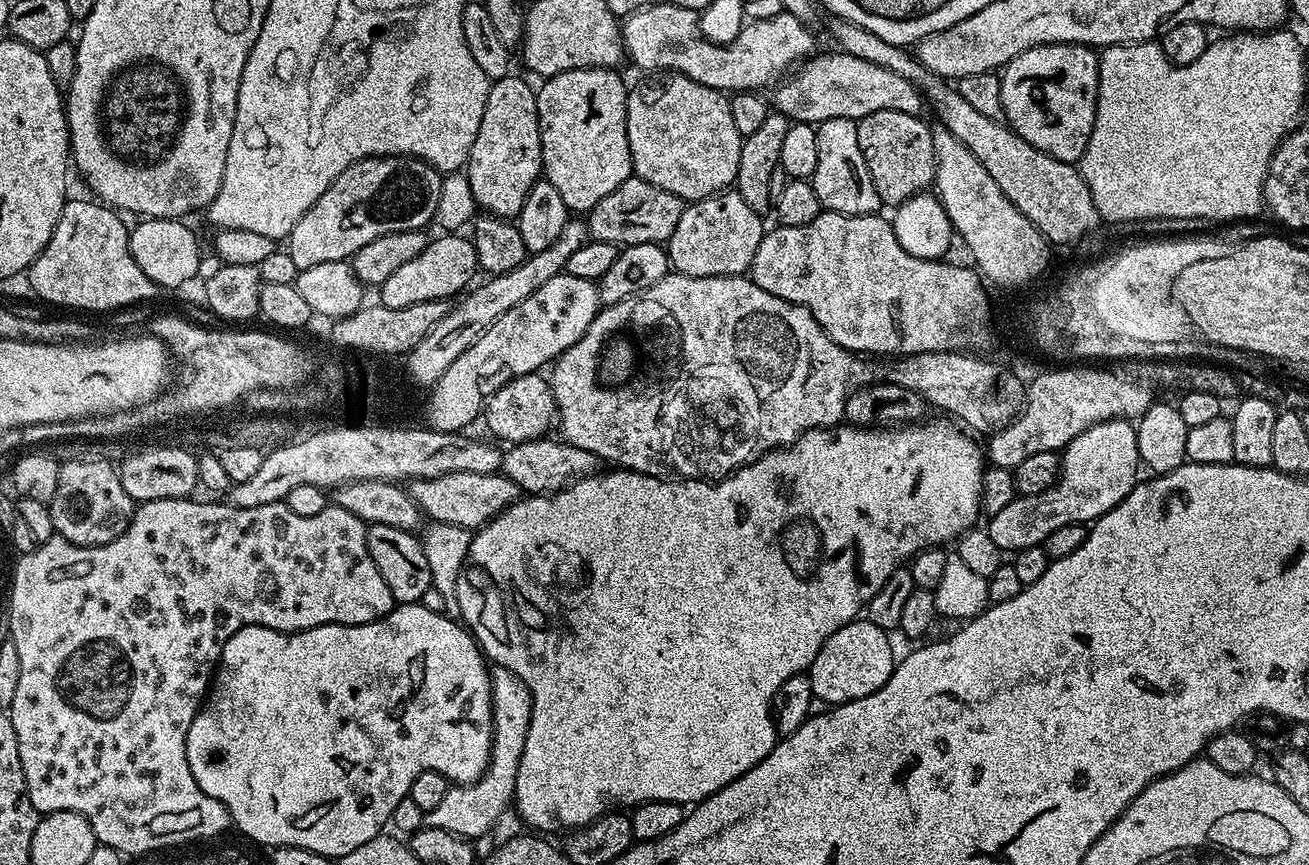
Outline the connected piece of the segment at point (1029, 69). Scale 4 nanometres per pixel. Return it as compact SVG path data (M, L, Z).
M1043 44L1018 54L999 73L1008 127L1030 146L1067 164L1076 164L1094 130L1099 69L1099 55L1086 44Z

